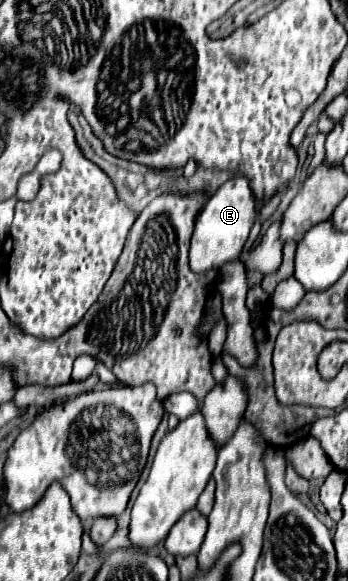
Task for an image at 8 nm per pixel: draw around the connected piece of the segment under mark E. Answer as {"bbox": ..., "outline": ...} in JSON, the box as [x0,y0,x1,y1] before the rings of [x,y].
{"bbox":[190,176,256,272],"outline":[[[234,176],[224,182],[206,202],[196,218],[196,228],[190,244],[190,268],[192,272],[218,270],[224,262],[238,260],[242,246],[252,230],[256,218],[256,198],[246,176]]]}

